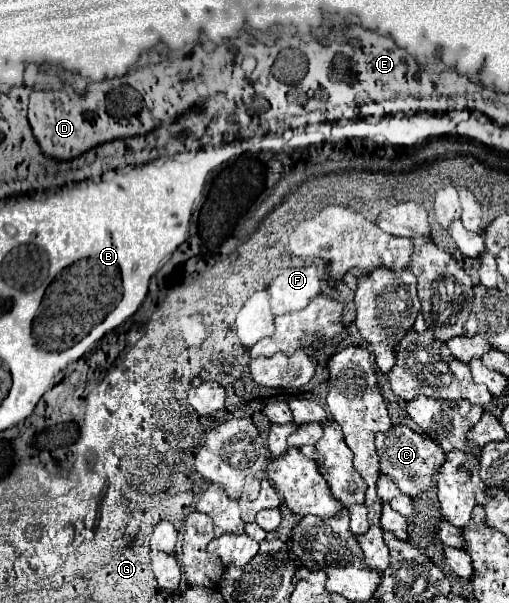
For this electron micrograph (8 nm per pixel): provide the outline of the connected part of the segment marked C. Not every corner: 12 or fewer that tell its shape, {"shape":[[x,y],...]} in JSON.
{"shape":[[408,426],[376,436],[380,472],[410,498],[446,462],[440,444]]}

